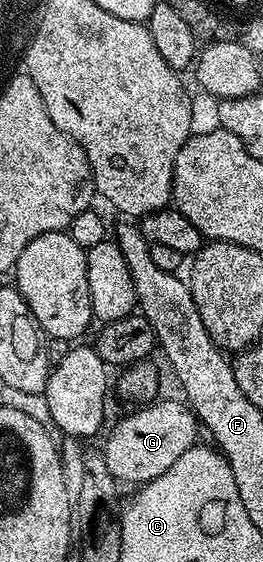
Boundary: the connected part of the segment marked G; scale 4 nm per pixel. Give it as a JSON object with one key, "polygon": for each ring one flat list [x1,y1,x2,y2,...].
{"polygon":[[183,401,160,402,141,405,133,414,128,414,108,434,108,443,102,448,102,455,106,468,115,476,117,483,136,482,143,484,152,482,182,452,186,452,197,445,196,430,198,431,198,419,191,409]]}

